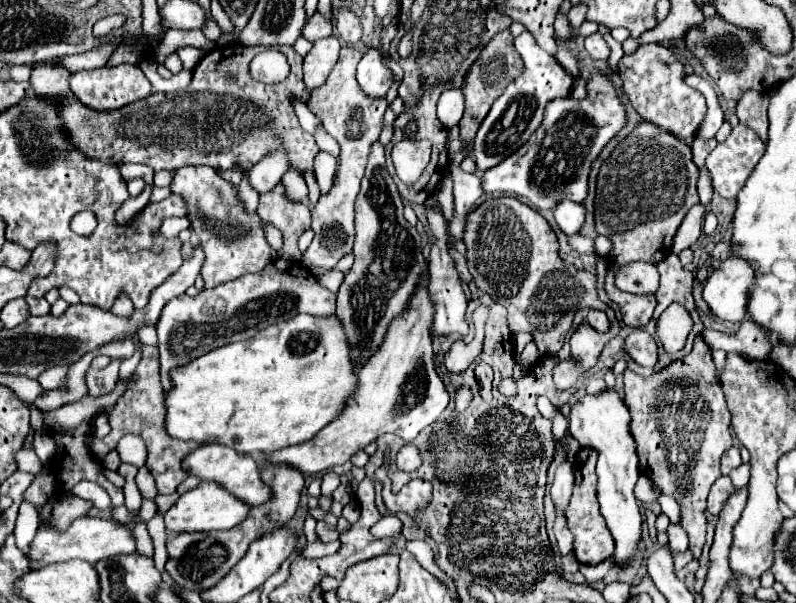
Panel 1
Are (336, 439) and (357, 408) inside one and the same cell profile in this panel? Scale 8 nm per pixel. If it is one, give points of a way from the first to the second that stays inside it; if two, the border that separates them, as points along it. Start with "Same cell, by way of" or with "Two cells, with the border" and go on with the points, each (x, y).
Same cell, by way of (349, 425)

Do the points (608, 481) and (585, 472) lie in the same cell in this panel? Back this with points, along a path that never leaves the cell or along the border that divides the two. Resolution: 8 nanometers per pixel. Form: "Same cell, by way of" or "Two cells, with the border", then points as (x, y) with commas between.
Two cells, with the border (582, 447), (595, 449), (596, 453), (598, 453), (596, 463), (598, 482), (596, 491), (600, 511), (605, 521)

